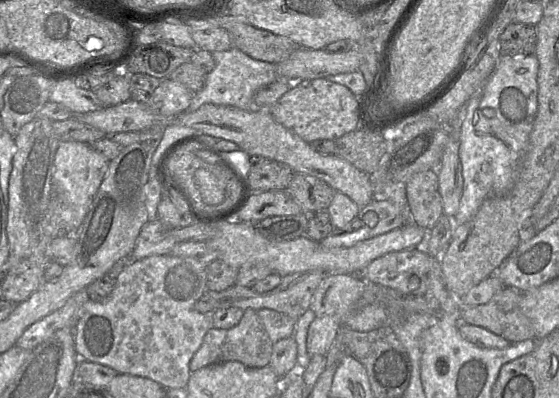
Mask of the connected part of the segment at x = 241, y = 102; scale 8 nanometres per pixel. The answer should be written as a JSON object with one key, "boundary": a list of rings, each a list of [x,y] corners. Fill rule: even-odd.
{"boundary":[[[231,47],[227,51],[212,52],[212,55],[215,60],[215,67],[210,73],[207,73],[204,87],[192,94],[192,100],[187,111],[195,111],[206,103],[232,106],[246,111],[266,109],[258,107],[254,97],[261,87],[278,79],[275,71],[276,64],[254,60],[235,47]]]}

